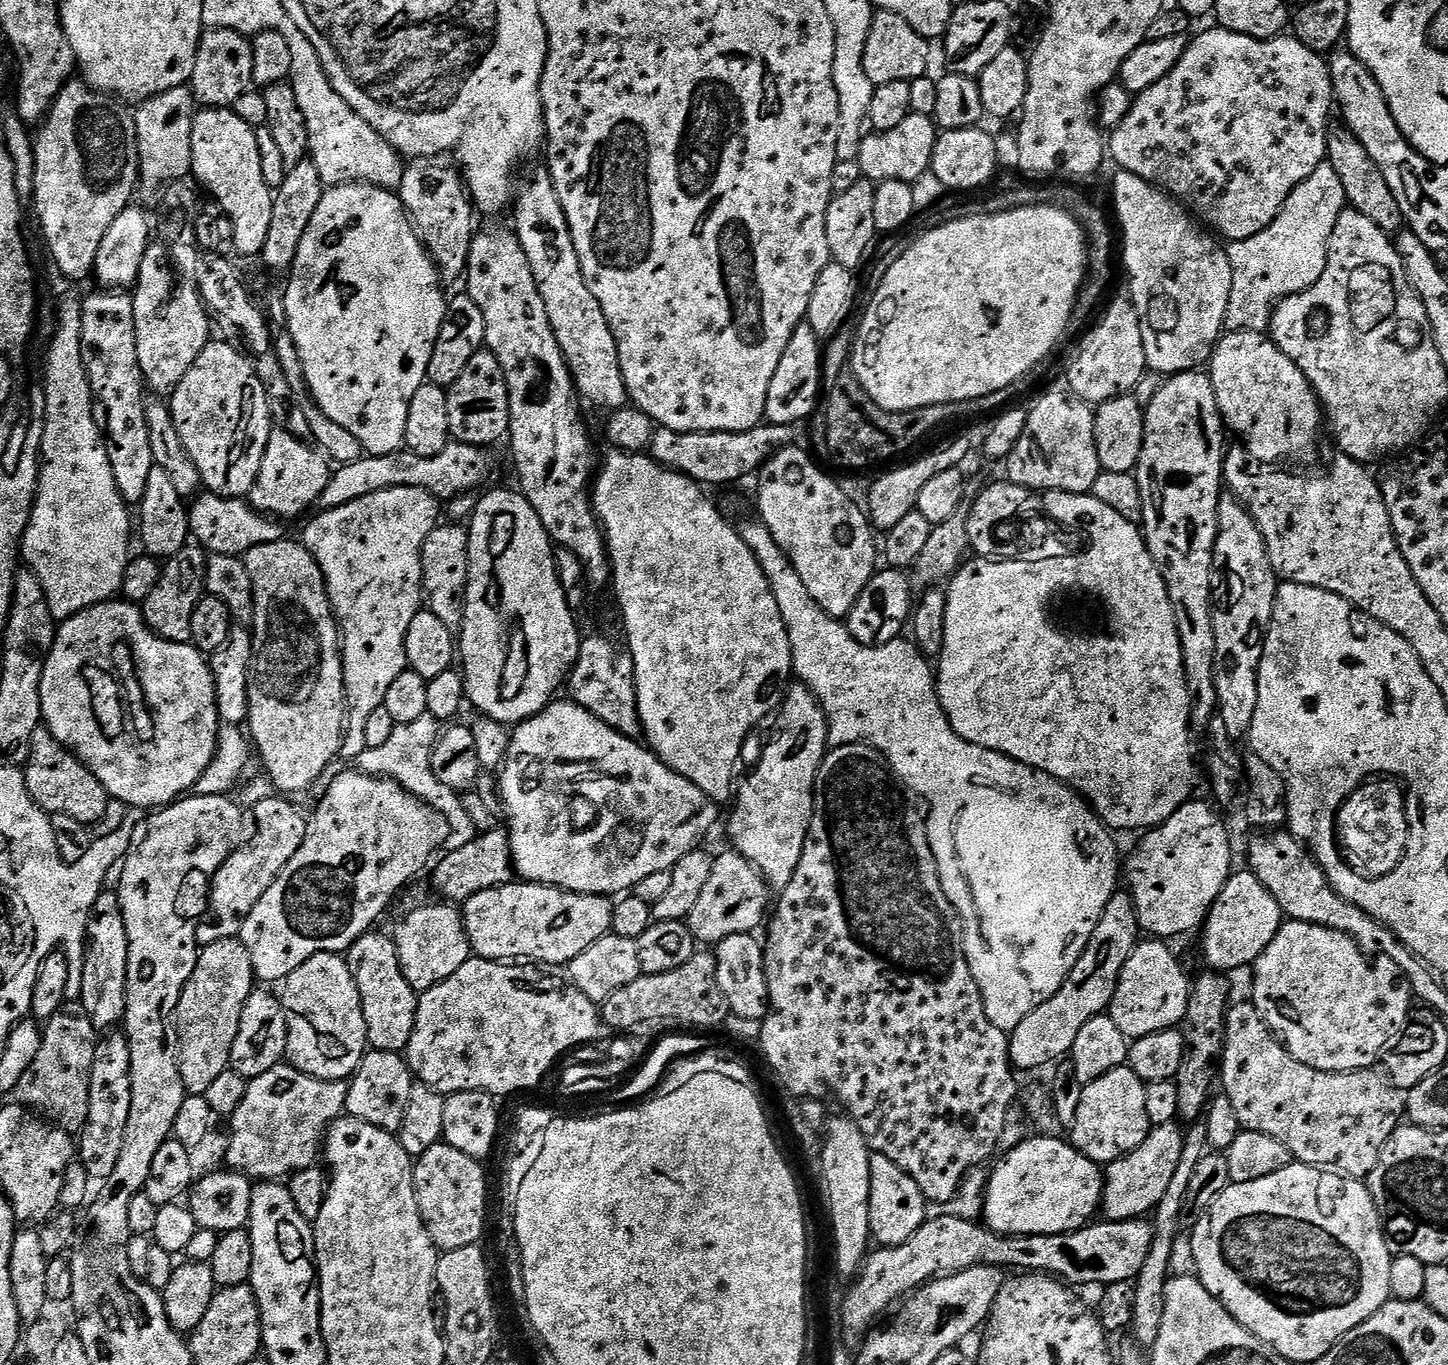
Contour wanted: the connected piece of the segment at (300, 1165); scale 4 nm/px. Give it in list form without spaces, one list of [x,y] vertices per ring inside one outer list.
[[[287,1062],[275,1064],[266,1074],[248,1081],[246,1094],[238,1110],[234,1110],[230,1118],[232,1137],[229,1138],[228,1149],[224,1152],[224,1160],[228,1163],[225,1165],[233,1172],[241,1172],[253,1182],[280,1182],[296,1172],[313,1167],[321,1155],[328,1127],[345,1115],[347,1093],[348,1086],[345,1081],[319,1080],[302,1074]]]

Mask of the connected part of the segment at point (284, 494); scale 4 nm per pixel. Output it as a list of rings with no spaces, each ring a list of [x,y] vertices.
[[[273,427],[258,478],[250,493],[250,503],[257,512],[273,518],[300,516],[319,501],[322,490],[328,485],[329,475],[329,461],[315,447],[286,430]]]

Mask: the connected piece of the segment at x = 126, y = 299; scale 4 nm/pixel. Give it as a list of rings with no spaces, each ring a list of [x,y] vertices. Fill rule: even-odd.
[[[96,290],[93,296],[83,297],[80,313],[82,314],[80,349],[84,369],[88,380],[92,383],[94,422],[98,426],[100,436],[104,439],[106,454],[114,470],[114,482],[122,494],[124,503],[136,506],[139,505],[142,494],[146,494],[146,482],[150,478],[150,470],[154,465],[150,454],[150,434],[146,430],[146,414],[144,413],[146,388],[136,349],[132,296],[120,290]]]

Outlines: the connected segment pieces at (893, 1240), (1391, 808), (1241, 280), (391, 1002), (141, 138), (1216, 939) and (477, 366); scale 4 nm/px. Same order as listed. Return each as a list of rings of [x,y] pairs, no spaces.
[[[877,1156],[870,1158],[870,1230],[872,1240],[881,1248],[897,1248],[902,1246],[929,1219],[930,1205],[924,1199],[922,1190],[918,1190],[918,1182],[902,1170],[902,1166],[894,1166],[890,1158]]]
[[[1376,778],[1361,783],[1340,808],[1334,827],[1340,853],[1361,878],[1377,880],[1390,874],[1400,865],[1404,853],[1408,851],[1408,805],[1405,791],[1392,778]]]
[[[1322,163],[1306,182],[1302,182],[1286,198],[1284,209],[1254,238],[1233,240],[1227,245],[1233,286],[1229,305],[1226,306],[1224,325],[1228,332],[1261,331],[1260,316],[1267,317],[1277,302],[1299,292],[1305,292],[1326,270],[1330,234],[1334,234],[1334,222],[1338,214],[1349,207],[1346,190],[1338,182],[1334,166]]]
[[[379,930],[367,932],[352,943],[346,959],[362,998],[362,1014],[366,1018],[369,1045],[375,1050],[403,1053],[414,1030],[418,993],[410,986],[410,982],[406,982],[406,974],[402,974],[395,939],[391,935],[383,936]]]
[[[191,87],[171,88],[148,100],[139,101],[137,108],[140,109],[135,109],[134,119],[140,180],[157,189],[176,181],[187,181],[192,171],[192,131],[198,111],[198,101]]]
[[[1250,870],[1233,871],[1228,877],[1222,894],[1218,894],[1216,904],[1208,912],[1208,919],[1202,925],[1204,932],[1204,960],[1209,969],[1221,974],[1232,974],[1235,968],[1255,965],[1266,946],[1274,942],[1281,924],[1285,923],[1284,911],[1274,902],[1274,894],[1258,882]]]
[[[482,350],[470,358],[466,370],[447,389],[450,410],[450,437],[458,444],[472,444],[475,448],[488,448],[509,435],[510,398],[506,390],[506,378],[498,358],[487,350]]]

